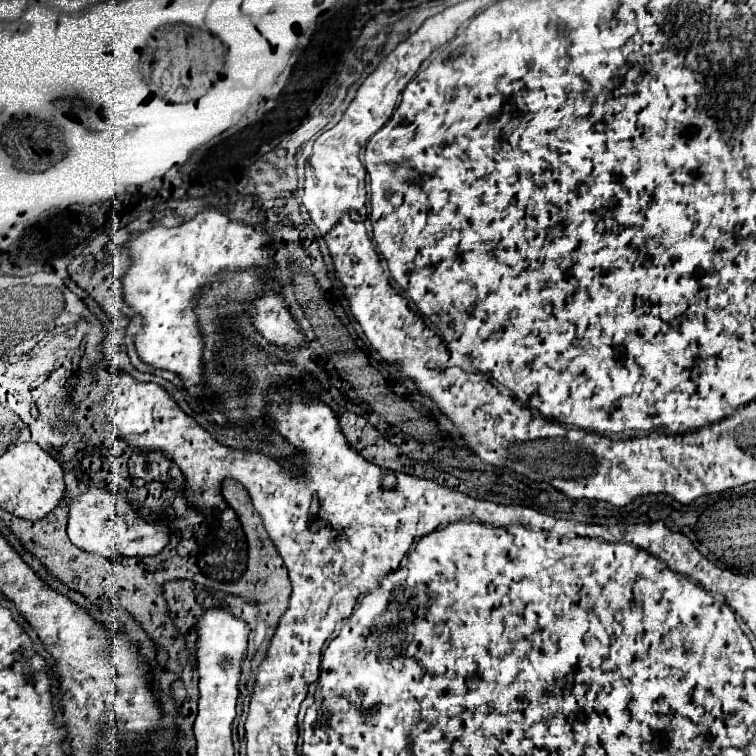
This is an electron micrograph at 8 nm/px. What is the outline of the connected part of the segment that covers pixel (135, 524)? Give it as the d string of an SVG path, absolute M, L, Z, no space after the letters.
M89 488L79 498L73 500L69 504L67 534L69 540L81 550L107 558L111 558L113 554L143 558L143 556L159 554L169 542L167 526L161 522L145 522L145 518L137 514L137 506L117 490Z

